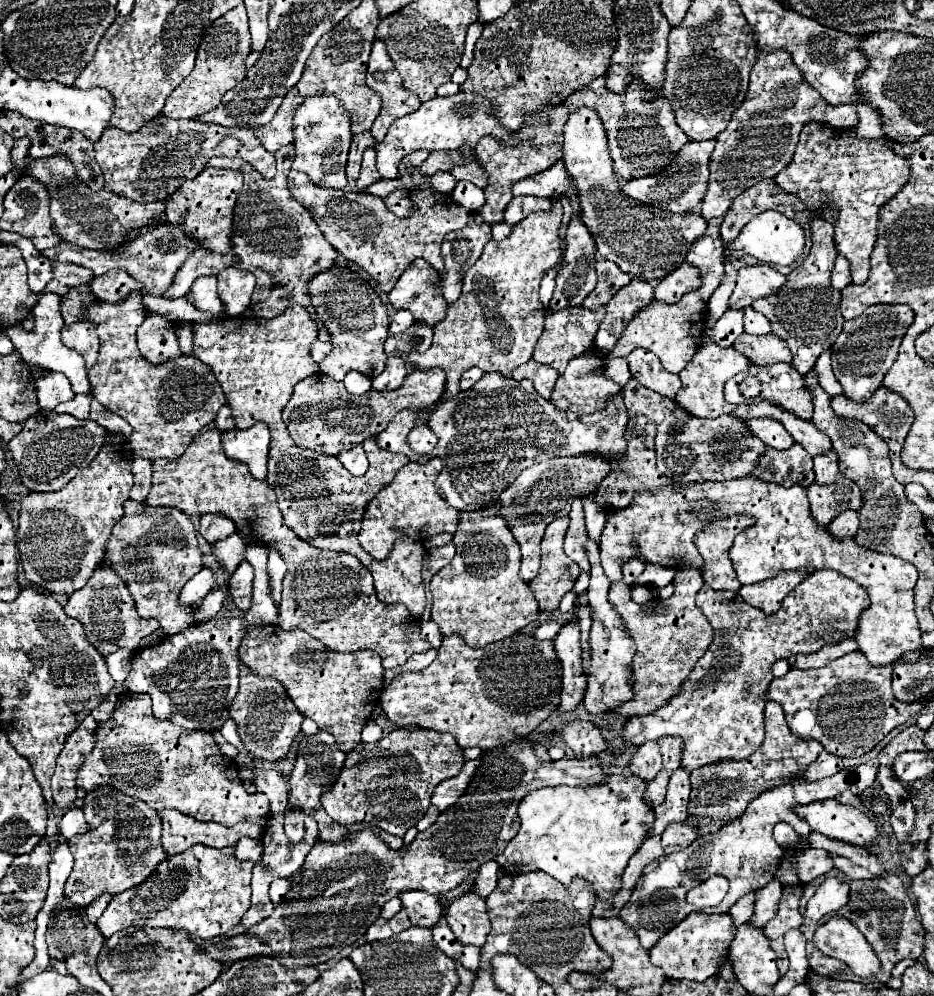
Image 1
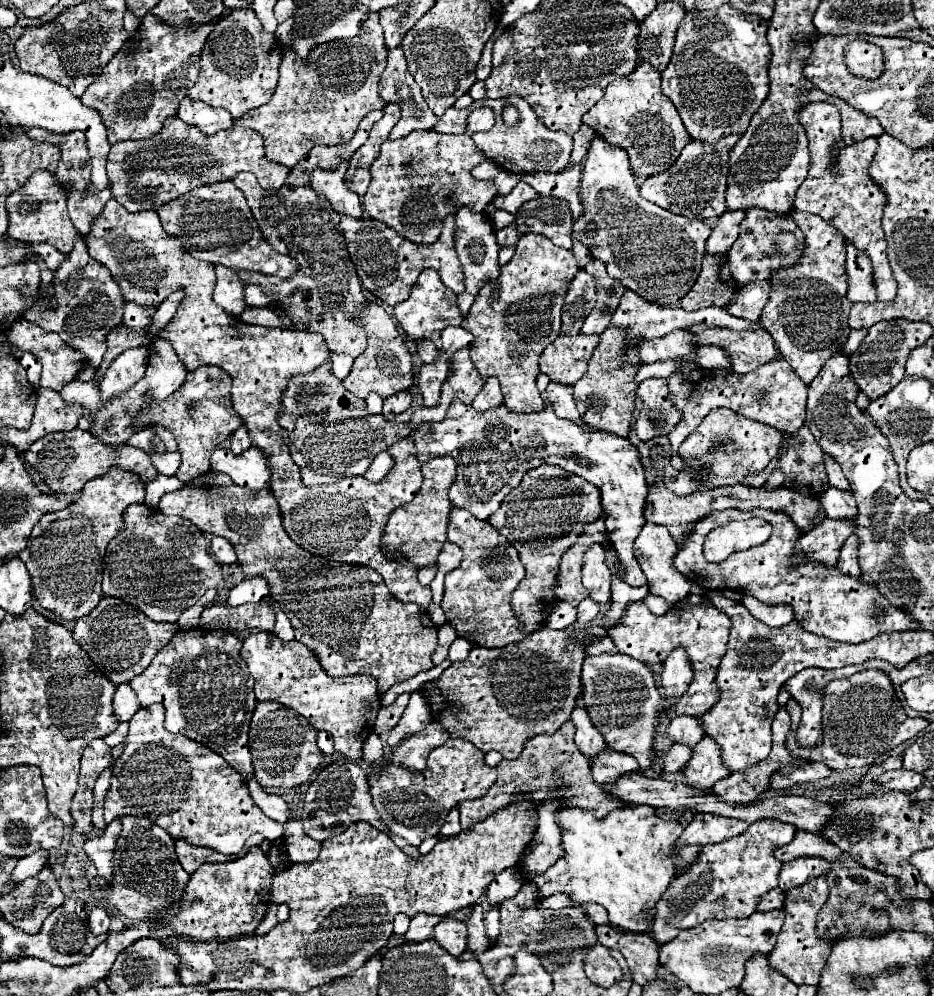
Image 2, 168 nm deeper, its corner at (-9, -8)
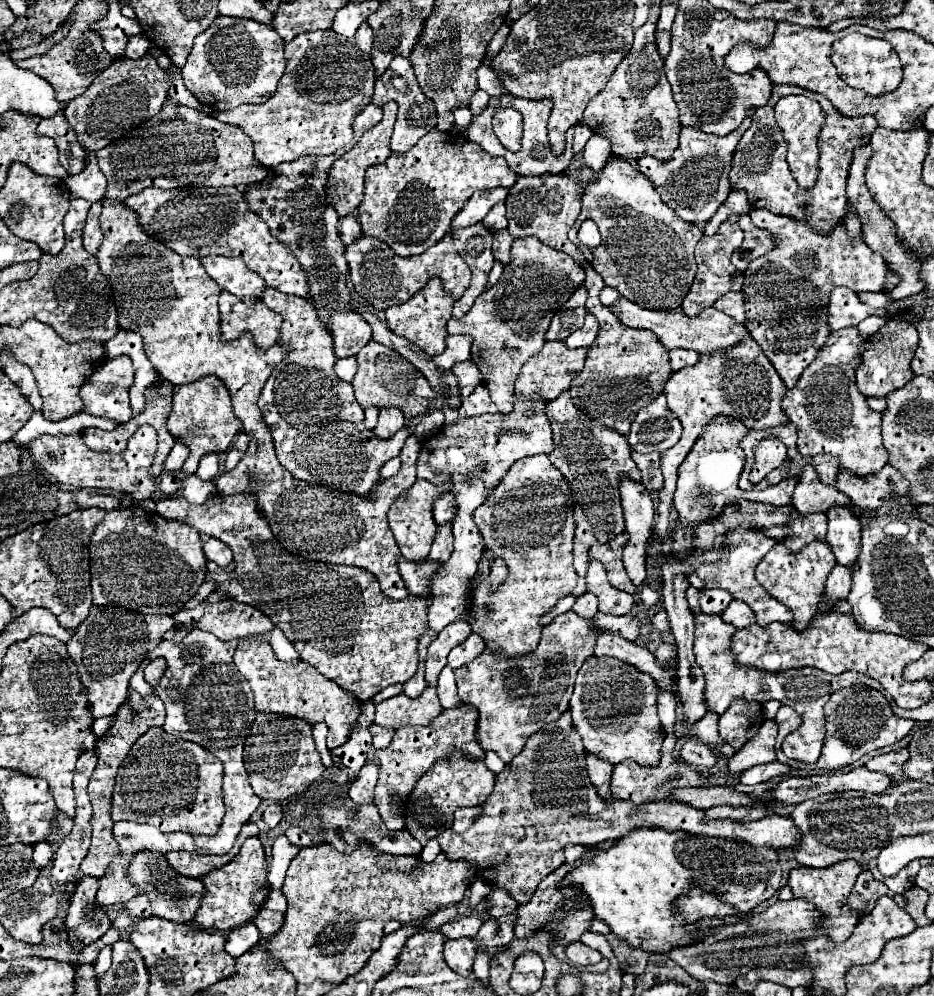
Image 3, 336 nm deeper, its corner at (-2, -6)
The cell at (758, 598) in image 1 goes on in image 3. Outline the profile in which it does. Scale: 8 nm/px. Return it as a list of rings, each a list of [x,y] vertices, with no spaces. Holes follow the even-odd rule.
[[[732,600],[730,606],[722,612],[722,618],[730,624],[734,624],[736,628],[746,628],[750,624],[756,622],[754,610],[748,608],[748,604],[742,604],[740,600]]]

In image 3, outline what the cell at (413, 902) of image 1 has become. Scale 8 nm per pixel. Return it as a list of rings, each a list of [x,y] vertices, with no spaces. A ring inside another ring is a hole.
[[[446,938],[444,940],[446,964],[460,976],[470,976],[474,956],[476,956],[476,944],[472,938]]]

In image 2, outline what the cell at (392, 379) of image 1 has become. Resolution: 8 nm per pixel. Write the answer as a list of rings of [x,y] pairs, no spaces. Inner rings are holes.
[[[409,392],[393,394],[393,396],[387,398],[385,404],[383,404],[383,416],[385,416],[387,420],[393,420],[397,414],[405,412],[409,406],[411,406],[411,394],[409,394]]]

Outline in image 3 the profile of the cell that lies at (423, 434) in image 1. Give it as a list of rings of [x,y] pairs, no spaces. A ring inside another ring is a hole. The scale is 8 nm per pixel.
[[[516,238],[512,244],[512,260],[510,264],[506,264],[502,278],[492,288],[484,290],[478,296],[472,310],[464,318],[460,320],[452,318],[448,322],[446,328],[450,334],[468,334],[474,338],[470,360],[480,368],[484,386],[489,390],[494,404],[502,414],[510,414],[514,408],[512,394],[520,368],[526,364],[530,356],[542,350],[542,346],[546,344],[546,332],[552,316],[556,314],[556,310],[562,308],[562,304],[570,298],[574,288],[578,288],[578,284],[582,282],[584,282],[584,268],[578,266],[568,254],[542,244],[538,238]]]

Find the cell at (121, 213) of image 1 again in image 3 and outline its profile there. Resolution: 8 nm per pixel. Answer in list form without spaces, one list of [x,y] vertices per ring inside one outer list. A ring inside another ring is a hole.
[[[108,198],[102,200],[100,230],[104,238],[96,252],[96,260],[100,272],[108,278],[114,290],[120,328],[134,328],[134,332],[142,334],[146,356],[172,384],[188,384],[208,374],[218,376],[230,390],[232,408],[242,420],[242,430],[252,436],[238,466],[216,480],[218,490],[222,494],[256,494],[260,512],[268,520],[276,540],[286,546],[288,552],[302,554],[310,560],[366,568],[378,578],[386,596],[394,600],[406,598],[410,592],[398,572],[400,548],[388,526],[386,512],[390,504],[400,494],[408,492],[416,480],[420,440],[414,434],[408,436],[400,452],[400,472],[388,480],[380,480],[378,486],[366,496],[296,480],[278,462],[272,432],[264,424],[262,412],[256,406],[268,376],[290,352],[290,348],[284,344],[274,344],[264,350],[256,346],[250,332],[242,332],[236,340],[222,342],[218,312],[220,290],[214,280],[210,280],[198,258],[180,256],[148,236],[138,222],[138,214],[126,204]]]

